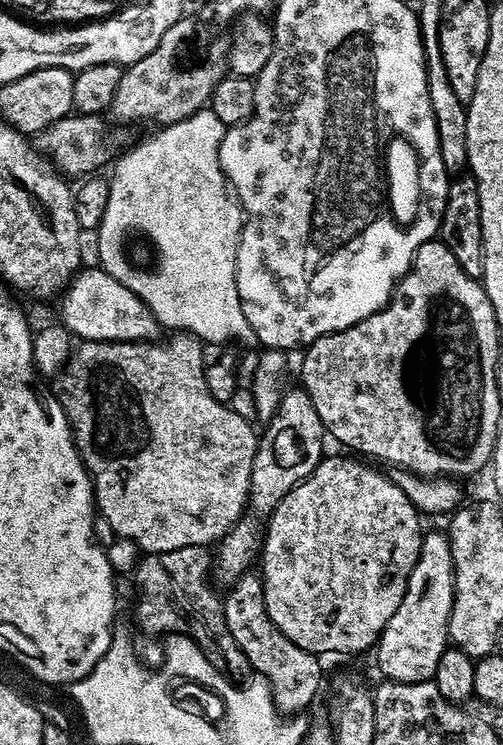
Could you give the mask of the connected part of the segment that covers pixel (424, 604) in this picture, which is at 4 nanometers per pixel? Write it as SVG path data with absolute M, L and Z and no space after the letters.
M425 531L420 538L418 562L408 575L404 591L394 618L386 622L380 639L375 645L376 664L384 680L398 682L422 682L432 680L438 670L438 658L449 647L448 623L454 598L454 558L450 554L450 542L443 531Z

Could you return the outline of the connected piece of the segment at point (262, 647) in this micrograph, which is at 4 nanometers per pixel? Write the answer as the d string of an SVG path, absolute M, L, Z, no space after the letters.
M254 572L244 573L231 585L223 597L227 628L252 663L252 672L259 674L272 687L272 701L281 714L300 714L312 704L320 692L320 660L314 652L302 650L276 626L265 606L264 586Z

